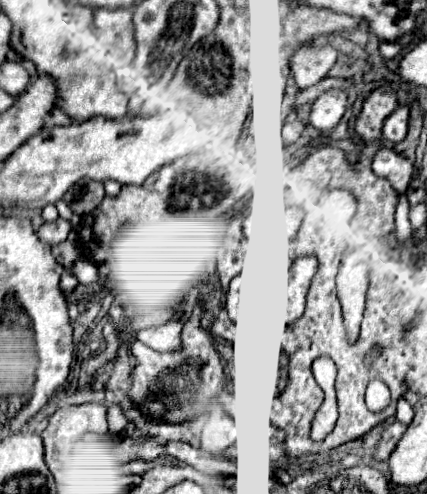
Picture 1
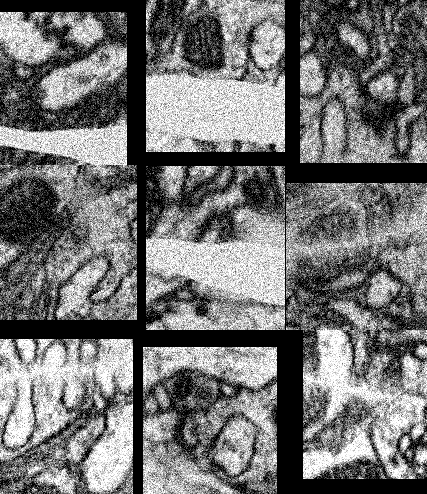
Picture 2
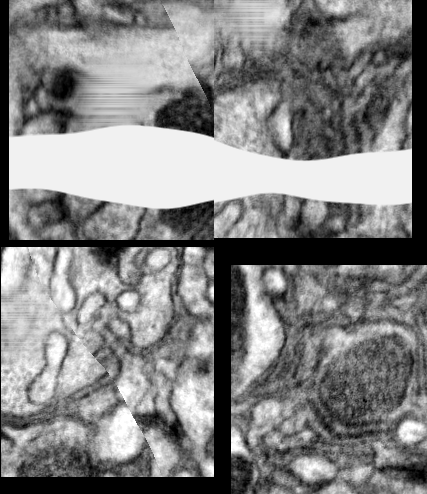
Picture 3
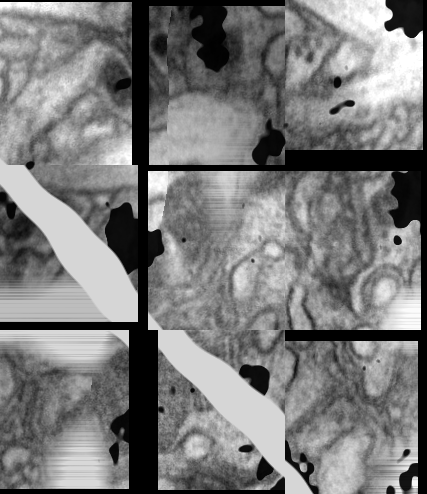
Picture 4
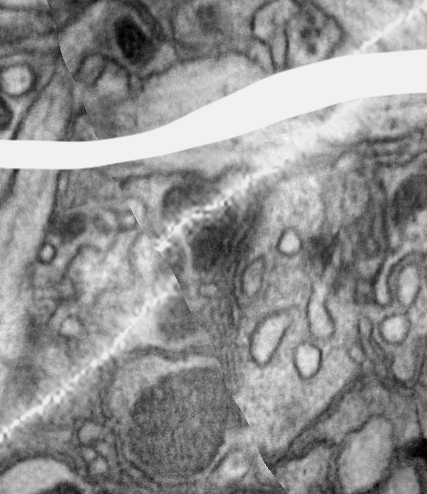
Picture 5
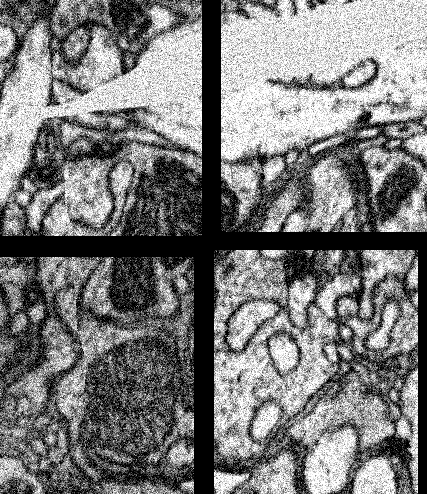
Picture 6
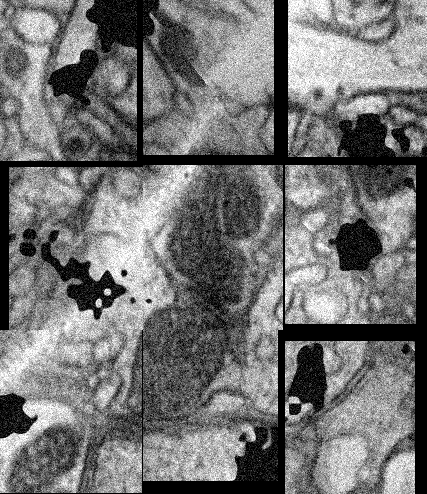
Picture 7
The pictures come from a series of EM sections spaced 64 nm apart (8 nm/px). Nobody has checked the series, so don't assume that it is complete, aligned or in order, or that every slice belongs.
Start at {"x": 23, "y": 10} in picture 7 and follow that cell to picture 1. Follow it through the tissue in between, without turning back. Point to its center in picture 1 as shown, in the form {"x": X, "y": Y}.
{"x": 13, "y": 78}

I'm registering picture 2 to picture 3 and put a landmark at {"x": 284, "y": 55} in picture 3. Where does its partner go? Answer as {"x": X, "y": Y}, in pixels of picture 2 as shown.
{"x": 311, "y": 0}

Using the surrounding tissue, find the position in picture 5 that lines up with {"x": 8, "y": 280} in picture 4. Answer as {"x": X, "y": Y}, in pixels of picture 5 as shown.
{"x": 69, "y": 279}

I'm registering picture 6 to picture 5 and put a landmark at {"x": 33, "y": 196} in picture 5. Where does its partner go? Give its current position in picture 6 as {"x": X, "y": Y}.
{"x": 13, "y": 146}

